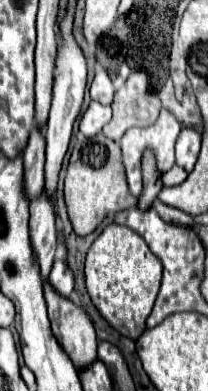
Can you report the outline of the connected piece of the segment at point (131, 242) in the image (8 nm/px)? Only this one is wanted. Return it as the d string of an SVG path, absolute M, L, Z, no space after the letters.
M109 224L91 244L85 260L87 292L101 316L123 336L137 340L159 292L163 267L145 240L127 226Z

